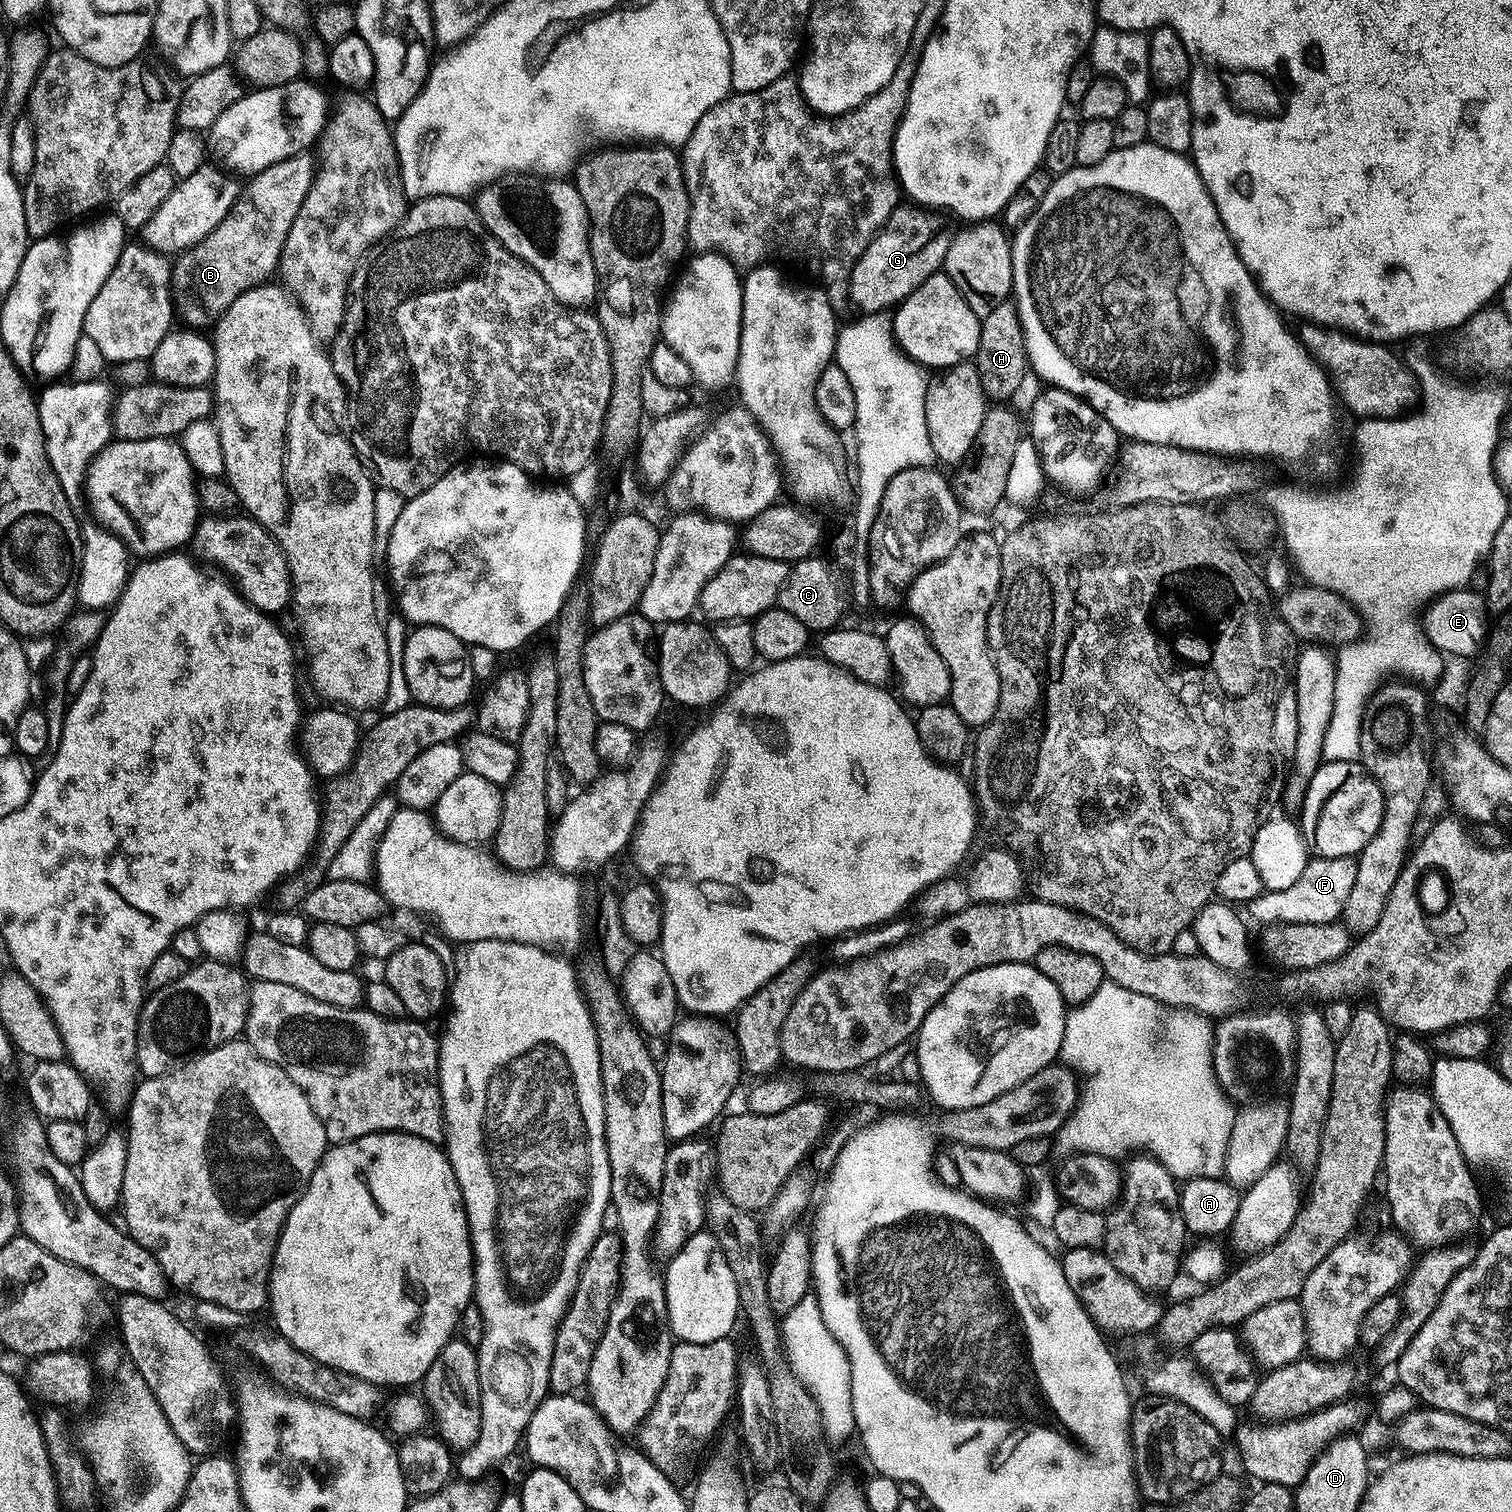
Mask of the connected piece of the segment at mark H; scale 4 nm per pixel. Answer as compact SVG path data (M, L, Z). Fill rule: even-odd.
M1004 301L981 319L979 346L974 363L979 372L985 399L991 403L1007 403L1019 390L1025 374L1028 374L1028 363L1024 332L1021 330L1020 316L1016 312L1015 303Z

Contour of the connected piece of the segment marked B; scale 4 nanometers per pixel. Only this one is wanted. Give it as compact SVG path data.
M307 151L297 152L296 155L286 158L282 162L274 162L266 170L256 173L243 185L232 209L198 242L193 248L187 248L179 253L172 264L172 282L170 295L177 317L185 320L187 327L192 330L208 330L220 319L220 315L238 299L243 292L251 288L259 288L269 279L268 276L277 271L280 266L280 255L284 249L286 238L290 234L290 226L306 198L312 185L314 175L314 160Z

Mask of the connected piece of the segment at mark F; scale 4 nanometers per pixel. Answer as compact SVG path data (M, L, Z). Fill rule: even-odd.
M1357 857L1312 858L1307 861L1301 877L1289 889L1263 897L1265 925L1280 922L1302 924L1334 924L1344 915L1344 903L1358 875Z

